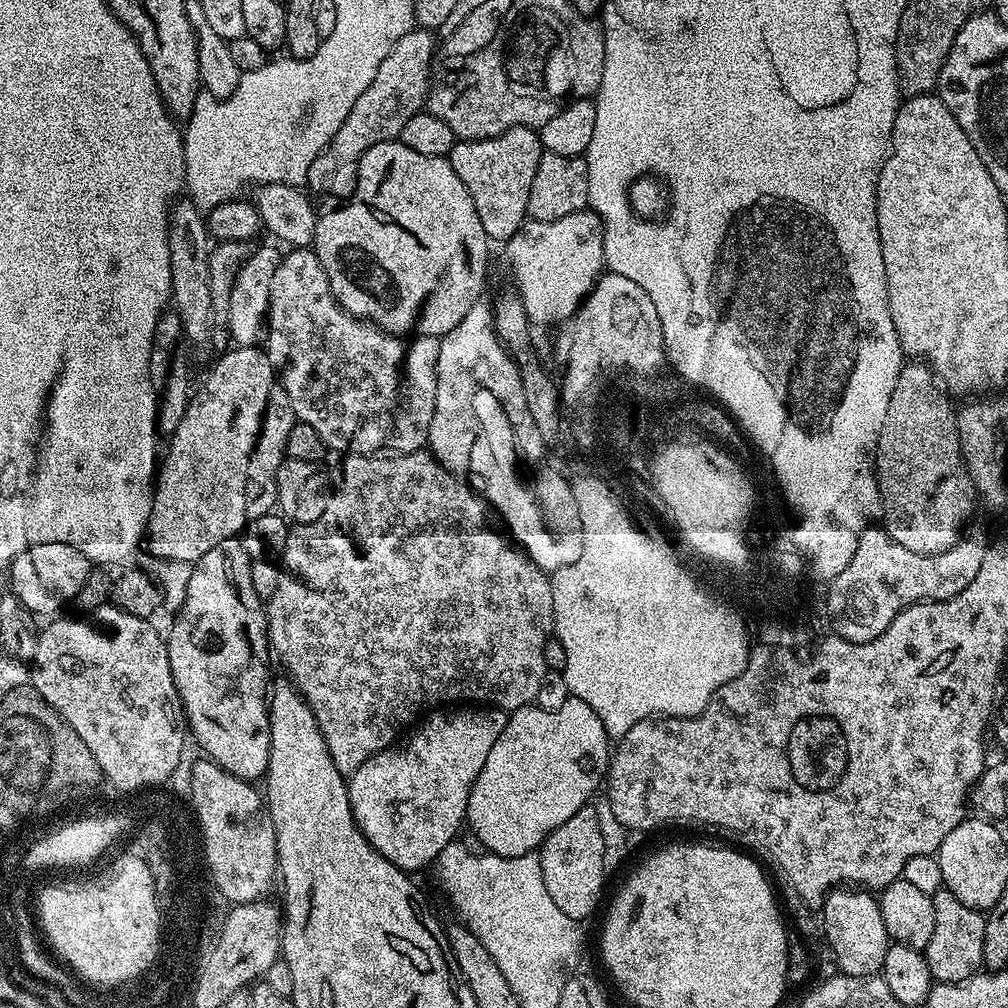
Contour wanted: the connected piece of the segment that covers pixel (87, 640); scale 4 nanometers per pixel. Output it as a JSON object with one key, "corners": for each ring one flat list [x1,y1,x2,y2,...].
{"corners":[[97,608,91,618,80,619,84,620,56,620,39,629,30,684,40,697,54,703,79,728,80,735,100,757,116,784,133,788,133,785,160,780,170,770,176,772,184,752,186,721,170,670,167,639,152,625,151,619,126,614,120,608]]}

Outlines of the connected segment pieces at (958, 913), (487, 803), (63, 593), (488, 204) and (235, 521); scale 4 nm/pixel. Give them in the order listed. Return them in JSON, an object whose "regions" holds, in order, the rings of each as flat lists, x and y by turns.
{"regions":[[[947,890,931,893,934,906,934,930,930,934,930,942,926,942,923,954,926,966,930,970,933,981,942,984,962,982,981,971,982,938,986,938,986,916,981,909,966,906,966,902,958,902,954,894]],[[568,698,565,704,560,704,557,708,536,707,517,708,515,712,509,715,502,734,498,734,498,742,494,742,494,746,486,758,486,766,482,766,482,770,470,790,466,817,467,827,469,829,472,827,473,834,488,847,485,849,494,856,526,856,535,853,540,845,544,843,545,838,554,830,558,830,558,826,562,826,566,822,566,818,574,818,574,814,578,814,578,810,582,810,591,801,588,799,595,794,596,787,599,784,601,787,606,780,610,759,610,744,608,748,610,737,608,731,604,728,602,718,598,718,598,714,594,714,594,710,590,710,590,706,586,702,575,698]],[[42,542,15,556,6,575,12,583,11,595,29,613,37,614,36,612,56,612,63,604,71,605,93,570,92,561,74,550,74,546,66,546,62,542]],[[511,128,481,140,457,139,448,151,446,158,454,166,454,174,462,178,462,186,470,190,474,210,478,210,489,241,507,242,526,223,530,186,534,186,534,174,538,174,538,162,545,151,539,131,534,128]],[[232,346,229,349,225,356,217,358,216,365,209,370,208,377,204,380,204,385,197,392,195,389,194,395,189,399,188,408,182,416,182,420,171,432,168,440,170,441,168,453,165,456,163,453,162,463,154,477,152,513,148,519,146,548,153,552,156,560,173,560,193,565,202,558,202,554,206,554,206,550,218,546,218,542,239,537,247,524,254,518,269,515,276,504,276,469,280,467,280,461,286,456,284,446,294,423,292,407,288,401,286,390,280,385,277,369,273,368,268,360,267,351,256,346]]]}

